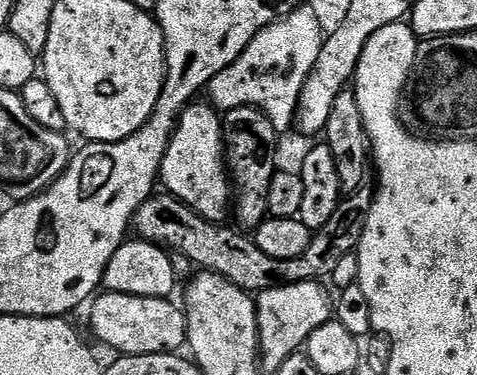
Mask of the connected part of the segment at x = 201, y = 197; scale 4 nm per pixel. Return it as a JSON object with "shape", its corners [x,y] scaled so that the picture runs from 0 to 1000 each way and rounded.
{"shape":[[[430,267],[407,269],[382,293],[379,323],[346,397],[333,467],[340,493],[346,491],[344,504],[365,528],[457,597],[478,579],[484,560],[484,477],[468,429],[472,363],[463,355],[465,323],[465,307]]]}

